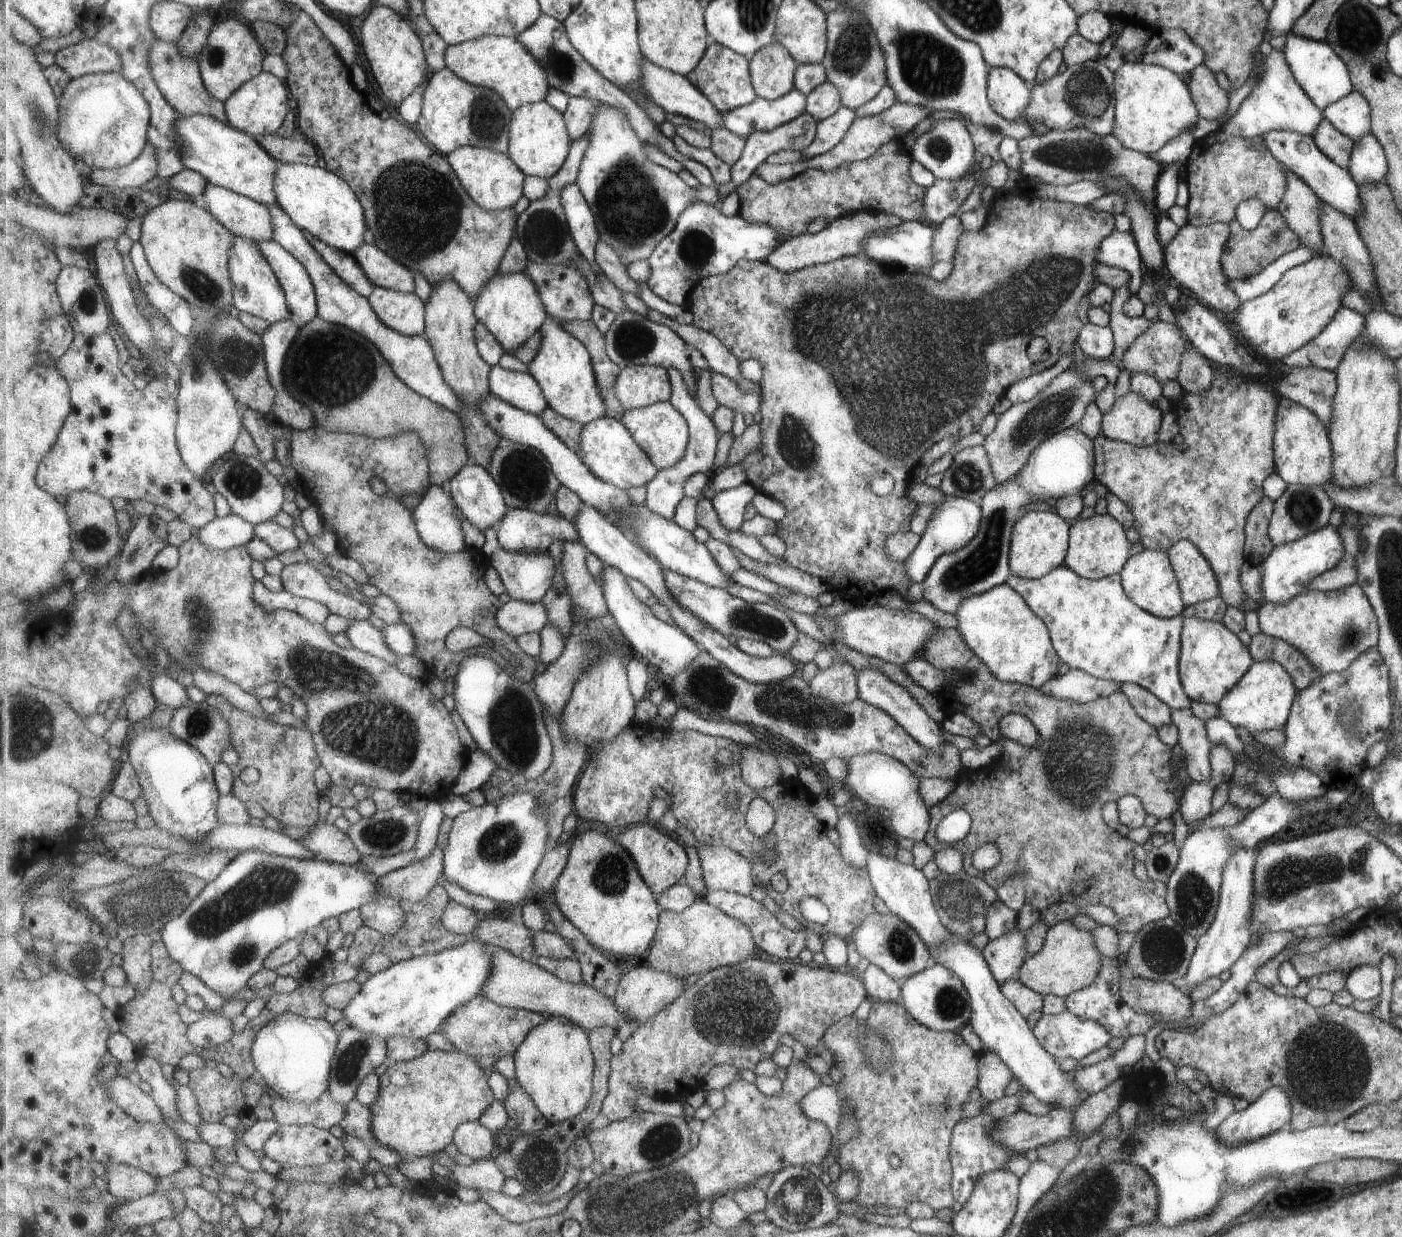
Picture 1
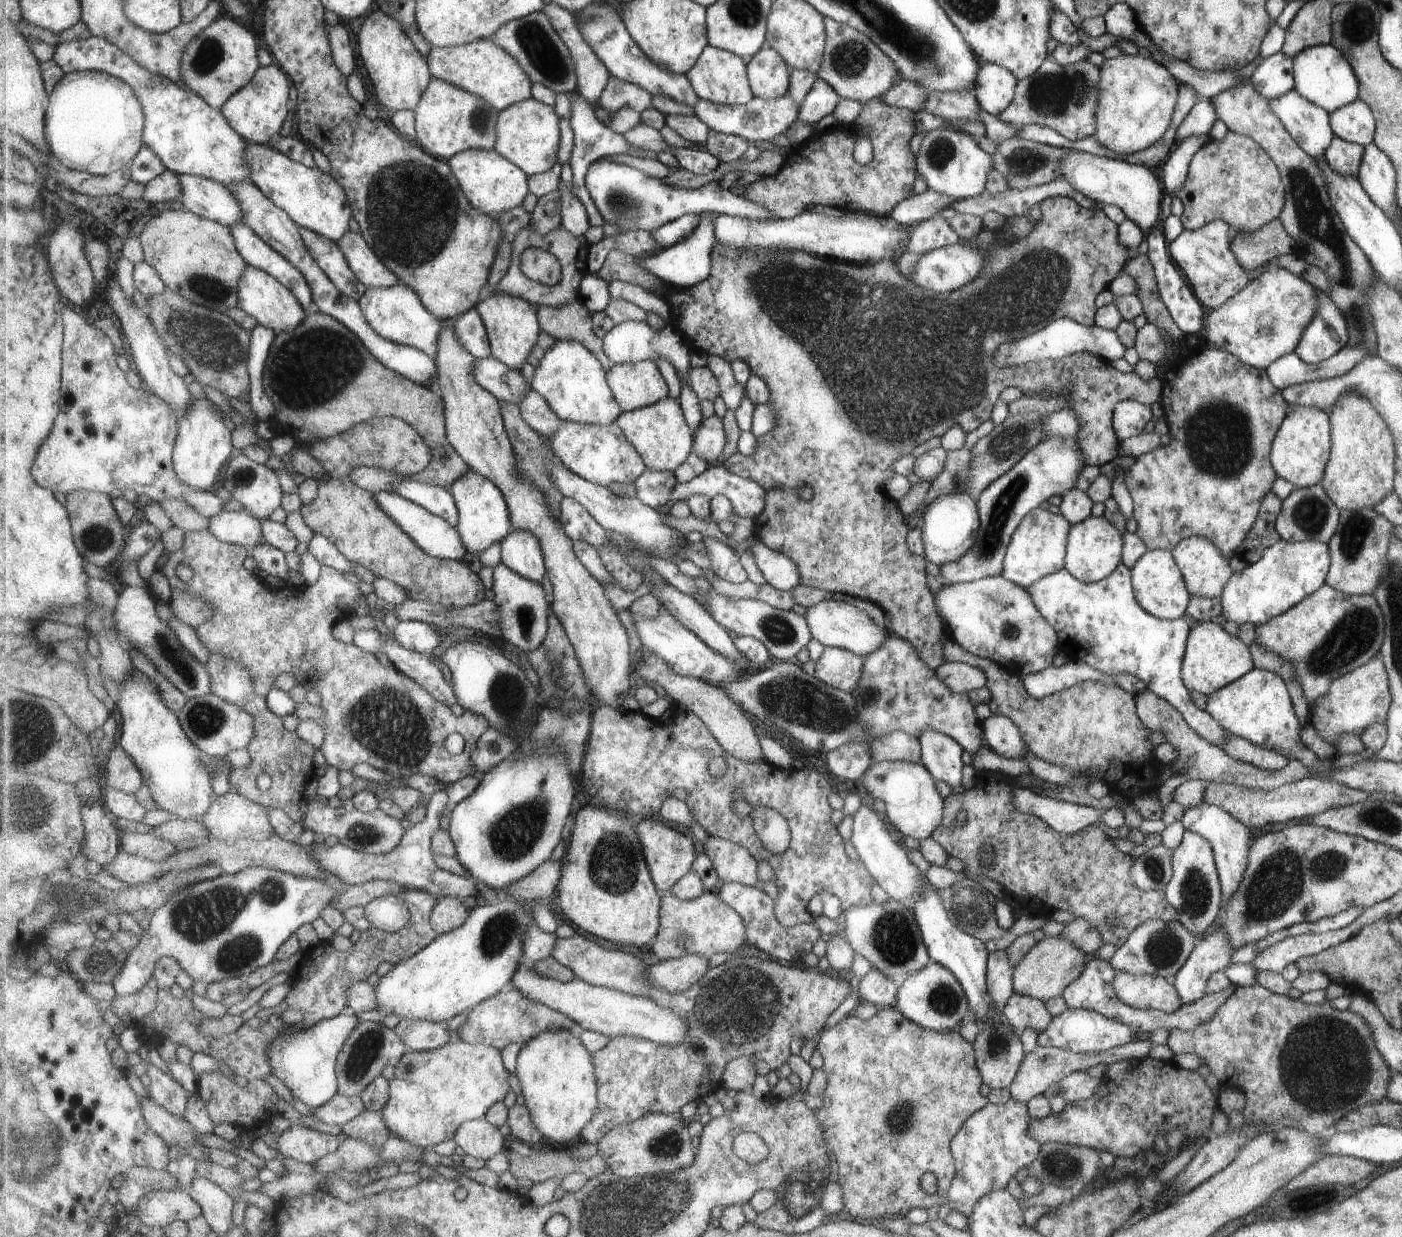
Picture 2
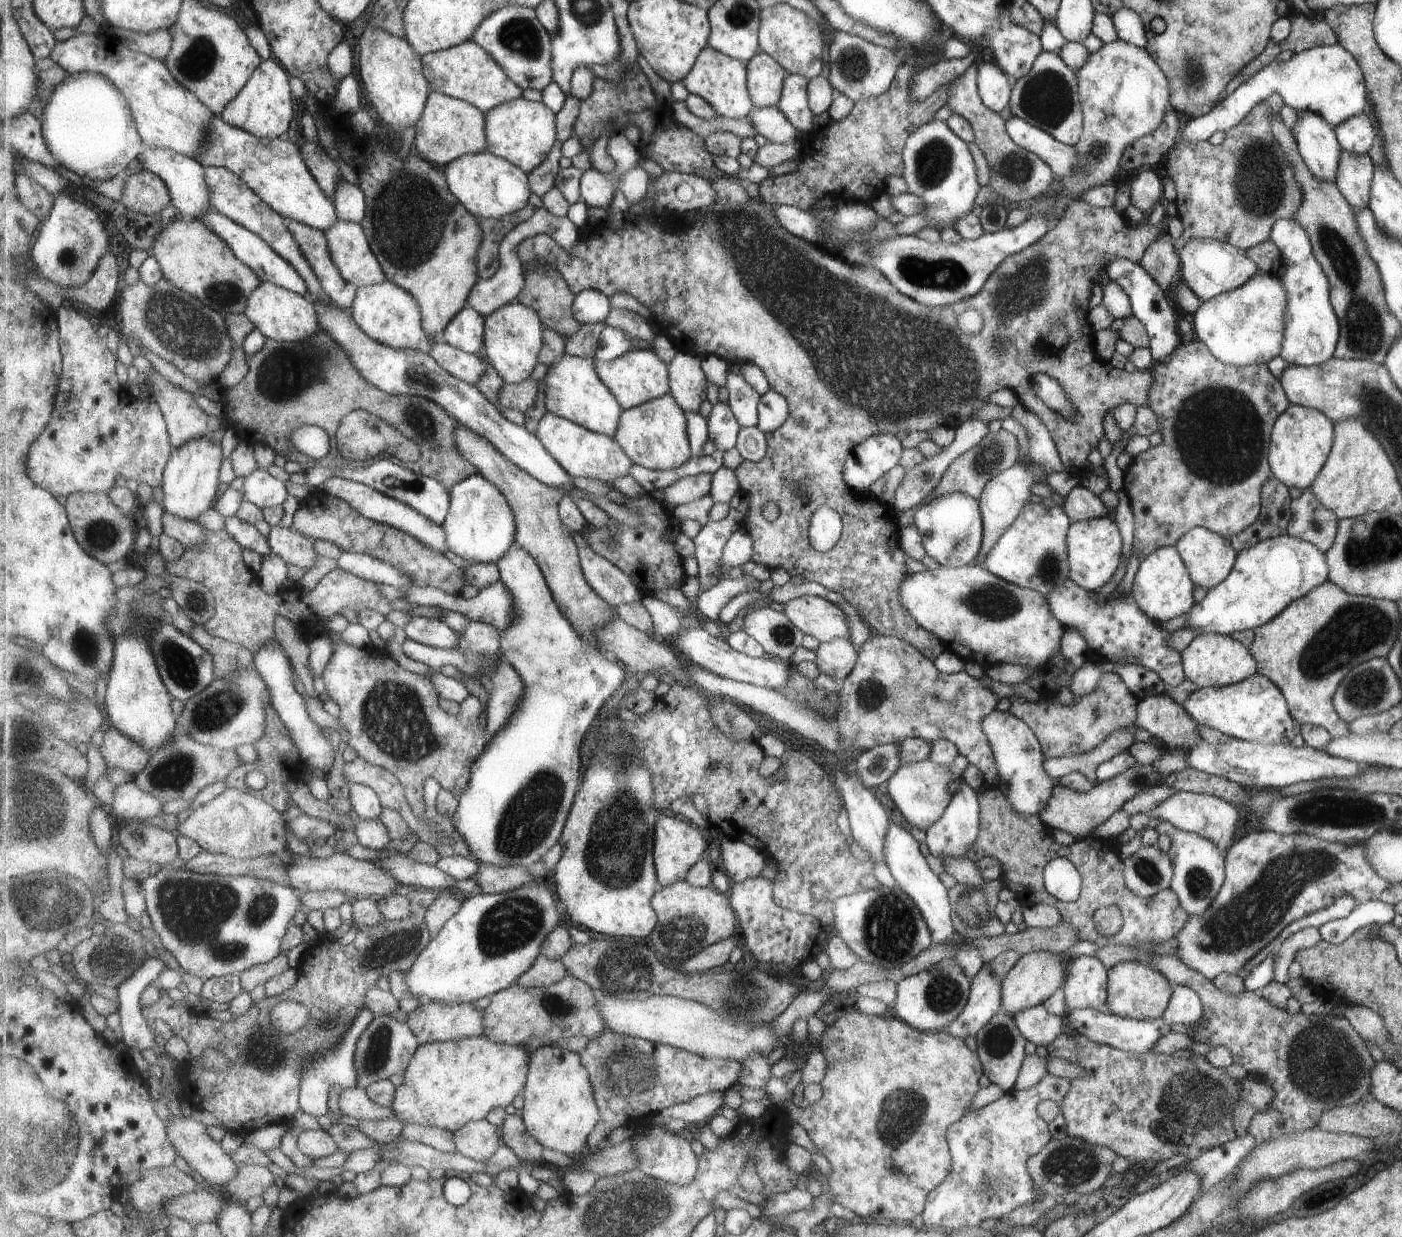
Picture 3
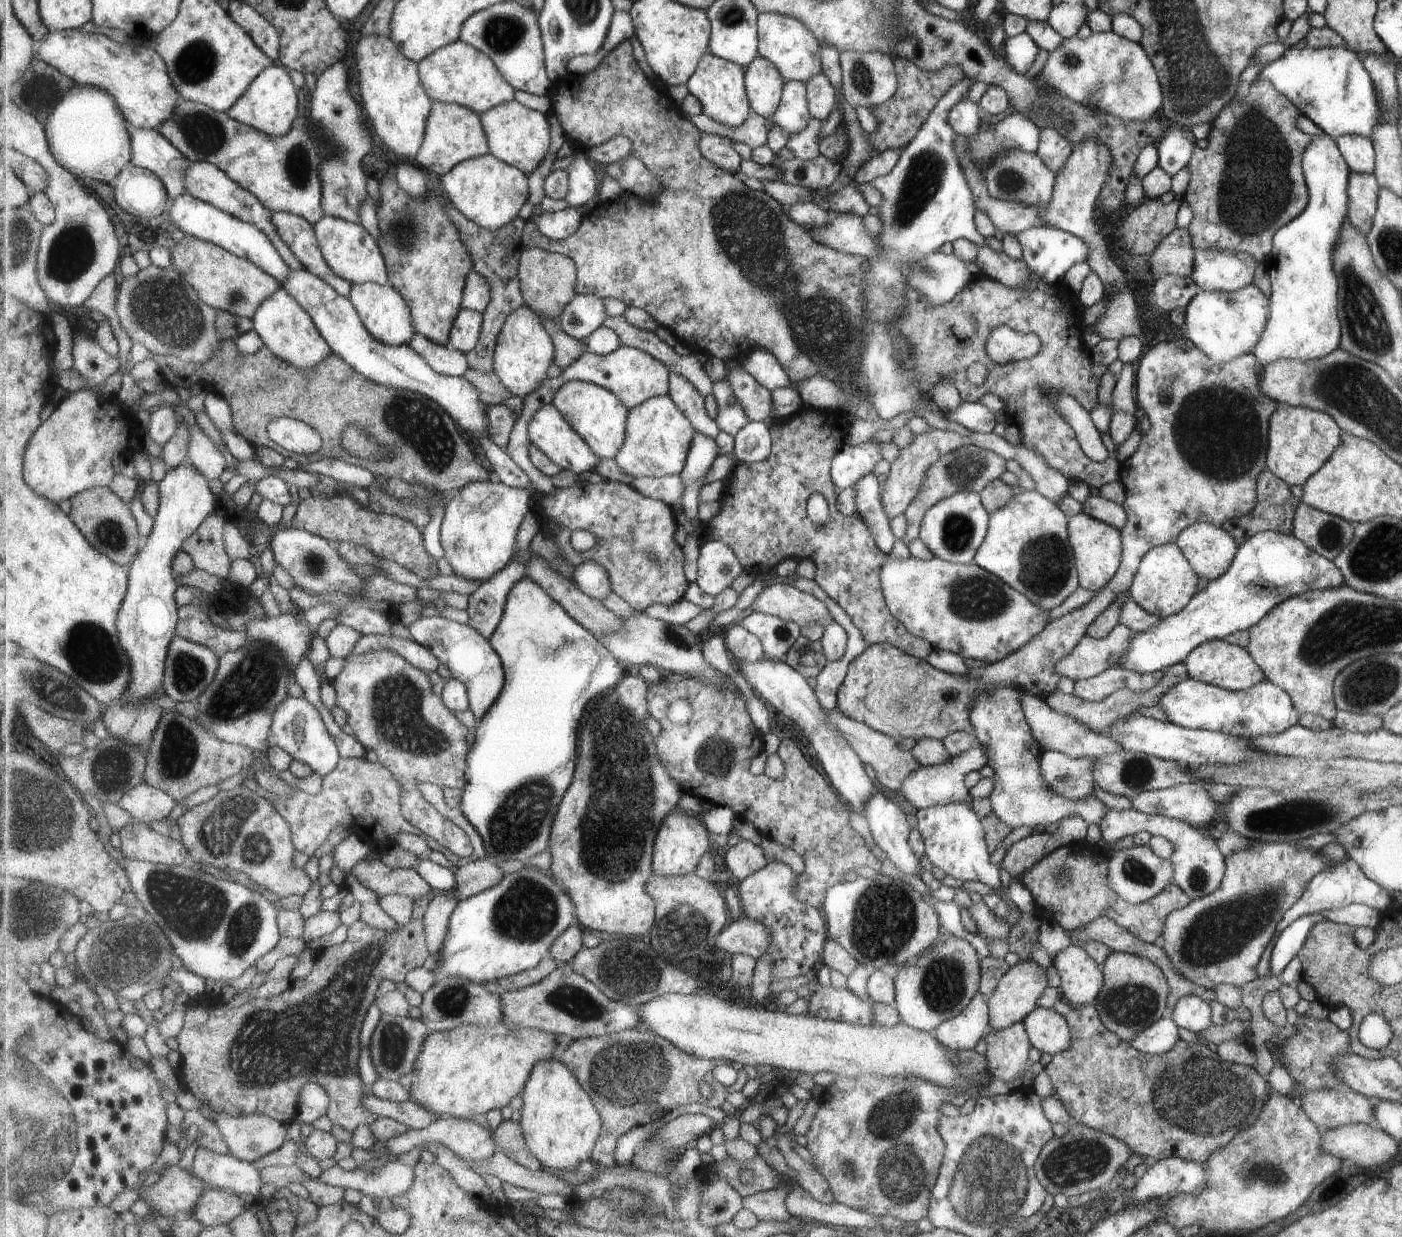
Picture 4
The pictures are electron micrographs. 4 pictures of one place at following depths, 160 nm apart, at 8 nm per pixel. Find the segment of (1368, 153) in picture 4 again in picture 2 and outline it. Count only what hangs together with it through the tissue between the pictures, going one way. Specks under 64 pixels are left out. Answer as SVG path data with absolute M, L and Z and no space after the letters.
M1359 98L1329 113L1335 136L1364 147L1373 140L1376 130L1372 109Z

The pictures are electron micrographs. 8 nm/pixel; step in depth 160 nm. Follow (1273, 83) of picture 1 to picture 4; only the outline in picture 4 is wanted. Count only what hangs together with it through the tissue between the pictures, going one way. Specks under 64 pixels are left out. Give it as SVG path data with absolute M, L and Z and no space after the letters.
M1322 133L1320 135L1313 135L1311 142L1309 142L1307 148L1305 148L1302 159L1303 171L1304 171L1304 181L1308 189L1308 204L1295 219L1290 220L1287 224L1284 224L1275 234L1272 236L1272 248L1271 248L1271 260L1266 266L1267 274L1269 275L1271 293L1269 296L1269 312L1268 320L1265 323L1264 331L1261 331L1255 346L1253 346L1250 352L1257 360L1260 360L1264 365L1276 361L1277 359L1295 359L1300 361L1313 360L1321 358L1322 356L1328 355L1332 350L1338 348L1340 344L1340 317L1338 312L1338 290L1339 284L1337 276L1333 270L1332 264L1332 252L1335 251L1336 244L1339 242L1340 234L1343 231L1343 226L1345 224L1345 218L1347 218L1348 210L1348 180L1351 176L1351 172L1348 169L1348 164L1345 164L1345 159L1340 149L1337 148L1336 141Z

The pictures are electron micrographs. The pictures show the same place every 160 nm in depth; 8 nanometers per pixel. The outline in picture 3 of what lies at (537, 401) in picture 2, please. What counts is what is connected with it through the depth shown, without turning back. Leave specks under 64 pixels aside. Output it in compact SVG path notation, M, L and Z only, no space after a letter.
M527 379L520 383L506 383L500 392L500 406L504 409L517 409L527 412L535 408L539 396L539 384L534 379Z

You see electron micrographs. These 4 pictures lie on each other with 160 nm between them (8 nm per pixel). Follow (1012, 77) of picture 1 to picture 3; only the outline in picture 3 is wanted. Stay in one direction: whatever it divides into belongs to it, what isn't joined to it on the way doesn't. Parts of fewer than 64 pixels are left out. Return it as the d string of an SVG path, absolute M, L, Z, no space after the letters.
M984 63L979 65L976 72L976 87L980 93L983 104L993 112L998 113L1007 106L1011 98L1012 84L1007 81L1008 76L995 64Z

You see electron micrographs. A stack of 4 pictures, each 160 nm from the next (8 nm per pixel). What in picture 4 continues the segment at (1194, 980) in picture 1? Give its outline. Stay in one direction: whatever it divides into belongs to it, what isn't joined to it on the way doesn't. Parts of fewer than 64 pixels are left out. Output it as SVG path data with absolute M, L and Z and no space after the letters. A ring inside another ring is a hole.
M1197 783L1145 791L1129 801L1137 812L1177 819L1195 828L1207 829L1217 812L1215 800ZM1185 995L1178 998L1173 1008L1166 1015L1179 1028L1186 1028L1198 1033L1211 1026L1209 1003L1195 995Z

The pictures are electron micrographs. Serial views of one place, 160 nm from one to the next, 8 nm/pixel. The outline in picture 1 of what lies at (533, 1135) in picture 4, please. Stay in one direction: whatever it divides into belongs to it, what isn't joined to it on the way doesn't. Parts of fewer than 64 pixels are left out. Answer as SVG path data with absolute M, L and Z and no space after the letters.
M551 1016L545 1024L537 1026L527 1036L513 1057L516 1079L532 1097L549 1125L571 1120L586 1110L595 1092L596 1058L590 1034L580 1025L573 1024L564 1017Z

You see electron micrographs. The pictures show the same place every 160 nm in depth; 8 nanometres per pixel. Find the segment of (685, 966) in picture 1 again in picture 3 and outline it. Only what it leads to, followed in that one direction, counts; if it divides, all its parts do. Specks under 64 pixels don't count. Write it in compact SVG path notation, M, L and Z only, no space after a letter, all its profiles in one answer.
M686 880L679 881L661 887L653 897L652 903L659 922L649 936L650 940L657 952L678 960L681 964L699 954L704 948L737 935L736 910L731 906L730 898L713 886L697 888Z

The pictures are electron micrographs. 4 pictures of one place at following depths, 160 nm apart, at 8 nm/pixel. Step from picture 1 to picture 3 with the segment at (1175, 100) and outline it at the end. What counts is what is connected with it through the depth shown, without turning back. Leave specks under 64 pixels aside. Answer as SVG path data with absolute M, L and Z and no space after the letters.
M1119 39L1103 43L1099 50L1089 53L1086 63L1075 73L1083 110L1083 134L1074 144L1078 164L1068 177L1055 177L1060 182L1060 190L1038 201L1028 217L1040 212L1046 215L1059 199L1070 200L1070 196L1077 196L1086 188L1113 180L1125 147L1155 131L1169 109L1171 90L1168 79L1145 48L1137 48Z

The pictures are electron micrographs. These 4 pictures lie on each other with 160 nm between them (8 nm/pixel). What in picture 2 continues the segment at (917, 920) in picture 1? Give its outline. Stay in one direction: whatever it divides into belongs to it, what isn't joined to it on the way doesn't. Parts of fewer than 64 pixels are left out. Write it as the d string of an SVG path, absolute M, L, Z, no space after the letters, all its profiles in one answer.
M860 805L852 816L849 840L857 853L858 859L868 869L875 882L886 892L888 898L899 901L912 910L914 899L924 882L924 873L912 862L909 862L905 848L891 840L878 815L874 810L869 810L866 806Z

